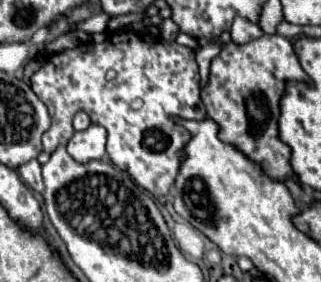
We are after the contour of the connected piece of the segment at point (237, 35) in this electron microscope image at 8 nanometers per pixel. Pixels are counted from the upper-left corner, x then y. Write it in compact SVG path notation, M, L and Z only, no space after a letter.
M234 19L232 23L232 29L230 29L230 37L234 43L242 45L242 43L248 43L252 39L258 39L262 33L262 29L258 27L258 23L252 23L252 21L246 21L246 19Z

